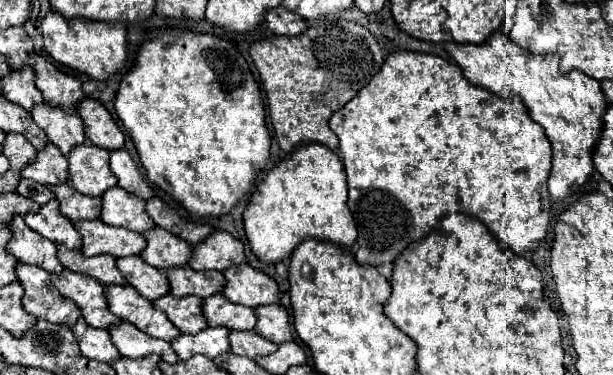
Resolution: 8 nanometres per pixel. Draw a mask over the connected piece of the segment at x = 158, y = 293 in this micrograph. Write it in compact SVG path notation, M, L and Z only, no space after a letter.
M141 256L119 258L119 260L117 260L117 268L119 268L119 272L127 278L127 282L129 282L143 298L147 298L147 300L151 300L151 302L157 300L157 298L161 298L161 296L165 296L165 294L169 294L169 290L171 290L167 276L165 276L161 270L145 264L145 262L141 260Z

